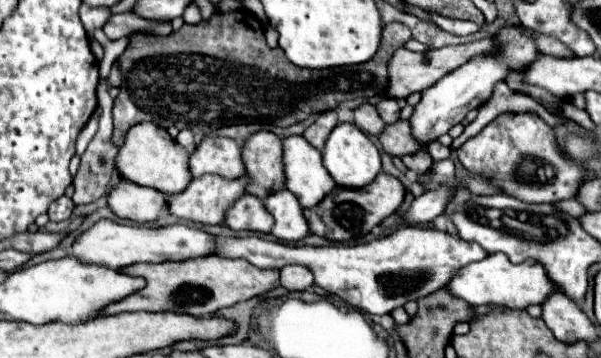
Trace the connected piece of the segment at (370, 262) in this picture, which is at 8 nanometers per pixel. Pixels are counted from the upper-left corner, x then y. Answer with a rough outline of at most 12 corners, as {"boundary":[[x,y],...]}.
{"boundary":[[436,227],[348,247],[216,237],[260,269],[292,263],[372,315],[488,255]]}

